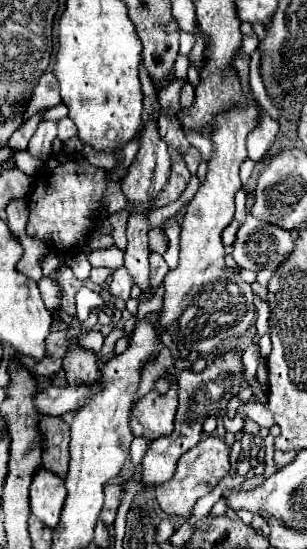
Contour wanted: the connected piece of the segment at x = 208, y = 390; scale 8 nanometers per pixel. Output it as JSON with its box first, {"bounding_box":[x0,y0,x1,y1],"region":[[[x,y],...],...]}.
{"bounding_box":[142,350,242,484],"region":[[[238,350],[224,352],[210,364],[204,372],[190,372],[190,370],[170,370],[178,378],[178,394],[180,394],[180,406],[176,412],[176,424],[174,432],[170,436],[158,438],[150,444],[144,460],[142,460],[142,480],[144,484],[160,484],[168,482],[176,470],[178,458],[188,452],[192,446],[196,446],[202,438],[202,424],[208,416],[218,414],[220,408],[226,408],[230,402],[230,396],[236,396],[242,390],[242,354]]]}

